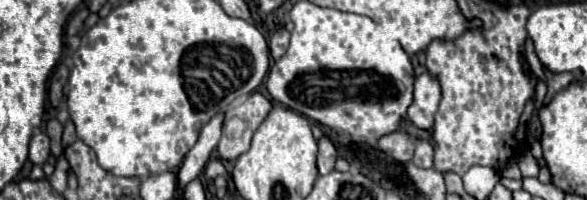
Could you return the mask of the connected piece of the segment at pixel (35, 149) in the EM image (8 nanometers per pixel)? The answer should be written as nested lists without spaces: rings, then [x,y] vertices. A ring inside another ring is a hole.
[[[37,130],[31,138],[31,144],[29,144],[29,160],[33,164],[43,164],[51,154],[51,140],[45,132]]]

